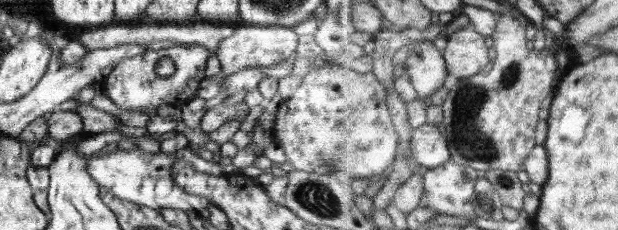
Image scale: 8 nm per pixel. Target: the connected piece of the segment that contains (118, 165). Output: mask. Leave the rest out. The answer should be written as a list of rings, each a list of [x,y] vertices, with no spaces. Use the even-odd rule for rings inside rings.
[[[187,147],[180,148],[171,154],[161,150],[157,153],[151,153],[145,152],[143,149],[122,150],[117,148],[109,152],[109,154],[91,155],[86,160],[86,169],[101,188],[105,188],[109,194],[118,196],[121,200],[128,200],[137,205],[155,210],[174,208],[185,212],[187,210],[194,210],[197,213],[207,210],[211,202],[206,196],[197,196],[185,192],[175,182],[172,166],[178,160],[185,160],[197,172],[215,176],[224,174],[219,163],[207,161],[194,154]]]

